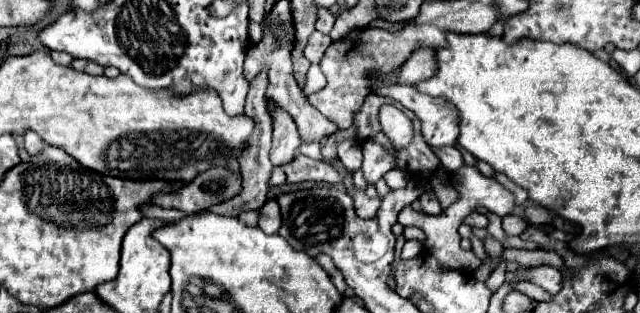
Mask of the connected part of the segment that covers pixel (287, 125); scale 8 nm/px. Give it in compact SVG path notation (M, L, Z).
M267 99L269 105L269 115L273 121L273 147L271 147L271 163L273 165L285 165L289 163L299 145L301 145L301 137L297 131L297 125L293 121L293 117L273 99Z

